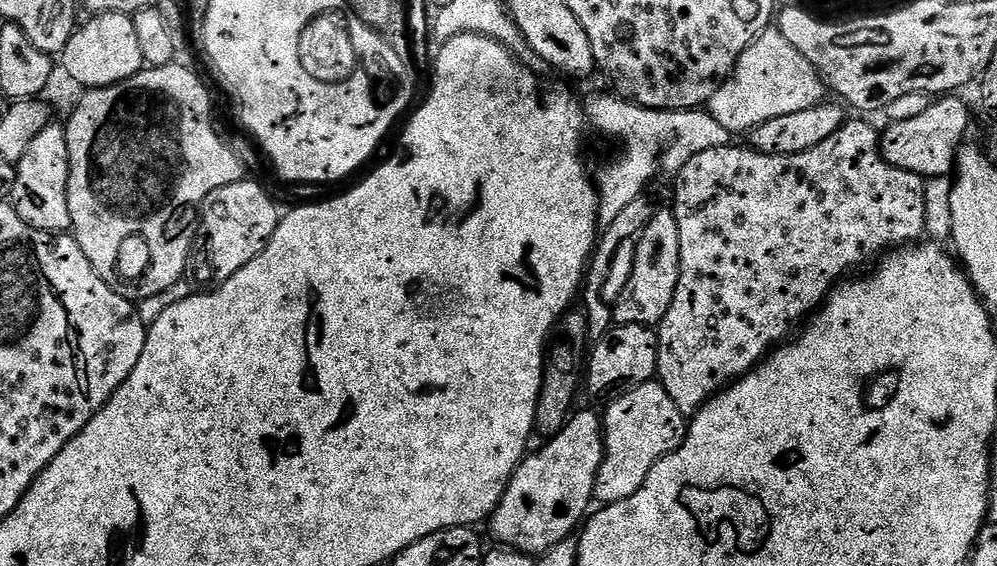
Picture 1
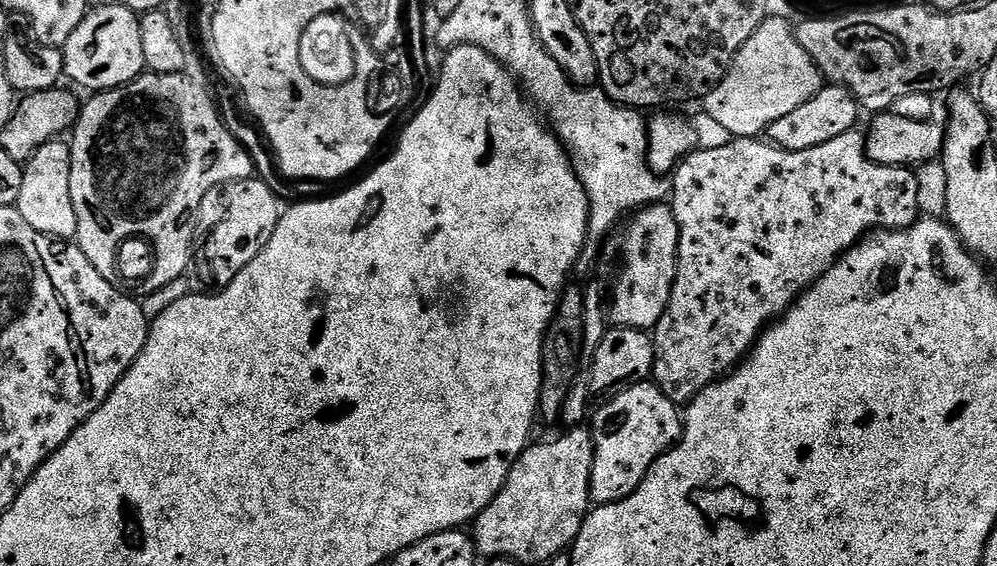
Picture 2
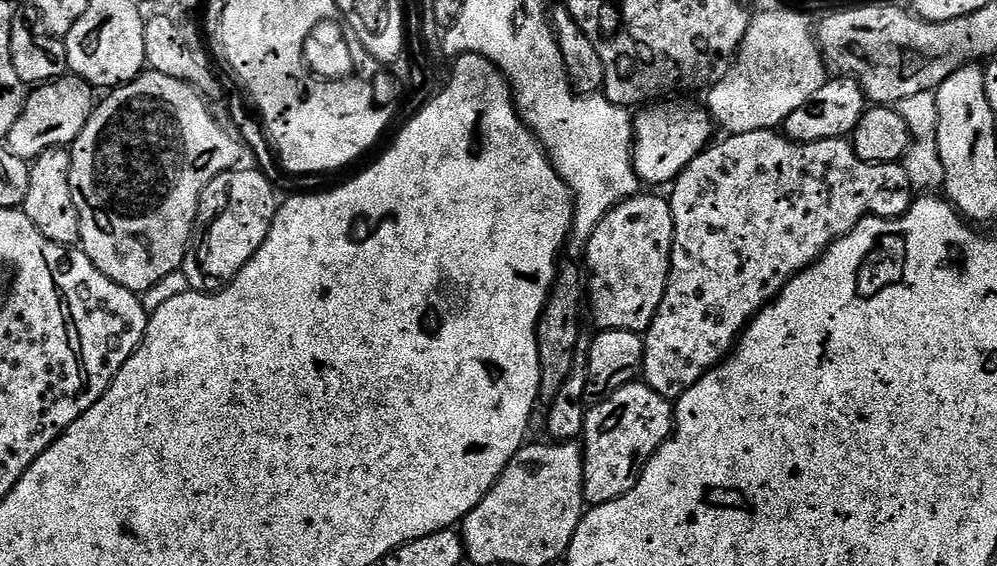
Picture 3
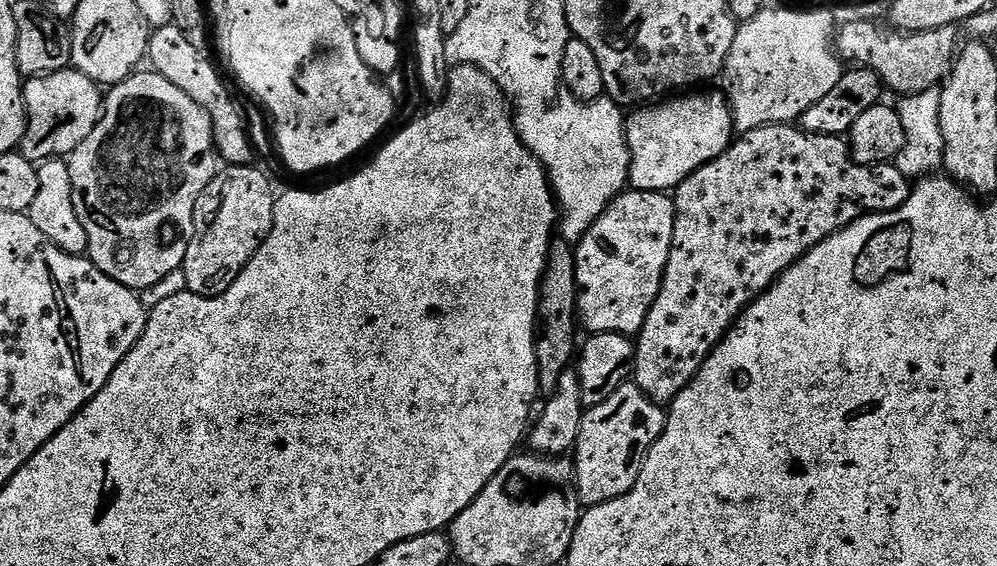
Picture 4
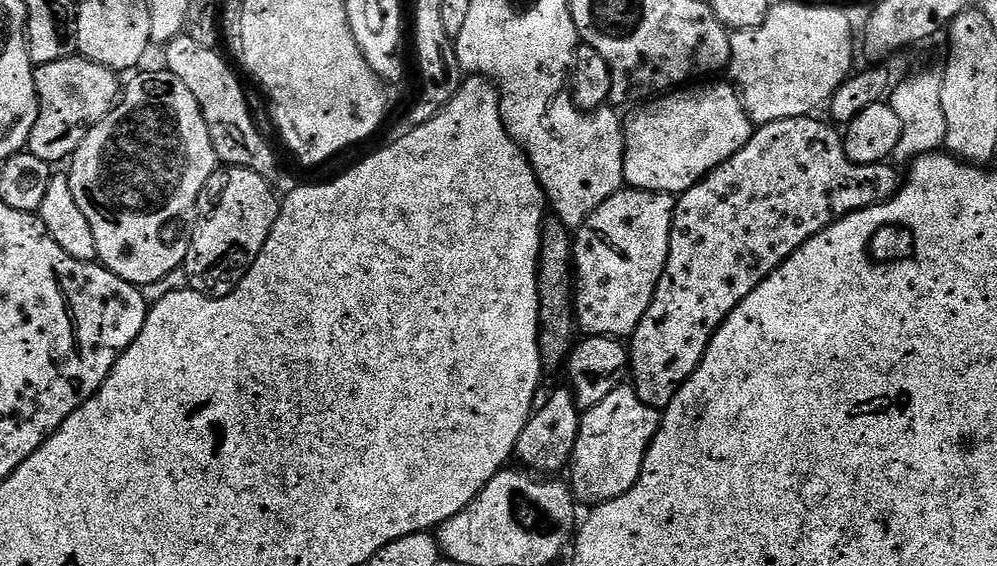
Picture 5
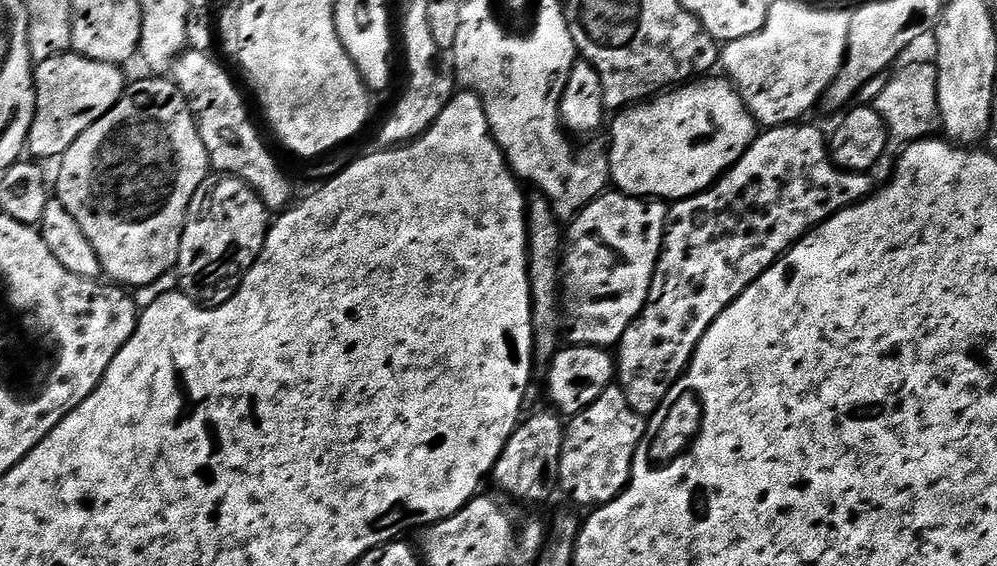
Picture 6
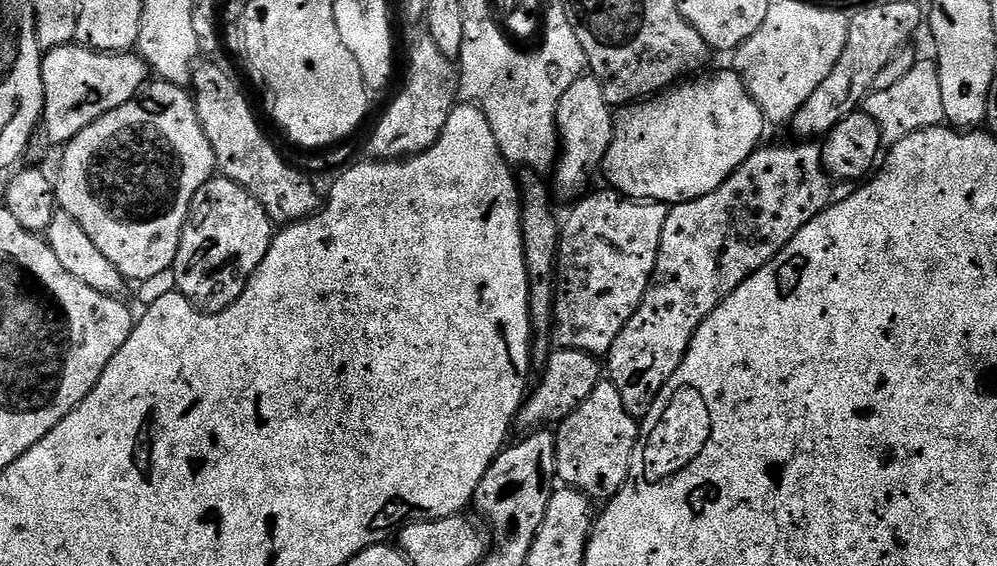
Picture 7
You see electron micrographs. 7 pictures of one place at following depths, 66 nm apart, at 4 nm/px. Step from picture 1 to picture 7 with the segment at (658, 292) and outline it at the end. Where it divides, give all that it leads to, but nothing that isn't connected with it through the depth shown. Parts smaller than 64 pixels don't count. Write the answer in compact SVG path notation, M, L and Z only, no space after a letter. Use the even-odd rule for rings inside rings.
M607 190L585 195L563 221L560 253L556 255L556 306L552 339L557 349L573 348L600 358L614 346L620 331L630 322L644 300L658 258L662 226L666 226L669 205L631 200L621 192Z

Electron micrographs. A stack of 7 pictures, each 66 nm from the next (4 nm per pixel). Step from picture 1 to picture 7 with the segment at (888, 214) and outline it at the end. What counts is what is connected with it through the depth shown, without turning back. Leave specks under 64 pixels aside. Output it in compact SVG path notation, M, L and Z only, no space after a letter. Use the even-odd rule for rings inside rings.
M796 142L793 148L761 146L718 190L697 200L669 207L666 226L658 246L658 258L648 283L644 300L618 334L614 346L606 354L606 376L622 394L626 414L642 418L650 410L656 396L670 382L674 370L684 361L698 326L746 278L766 266L810 222L833 203L834 181L824 169L822 148L816 142Z

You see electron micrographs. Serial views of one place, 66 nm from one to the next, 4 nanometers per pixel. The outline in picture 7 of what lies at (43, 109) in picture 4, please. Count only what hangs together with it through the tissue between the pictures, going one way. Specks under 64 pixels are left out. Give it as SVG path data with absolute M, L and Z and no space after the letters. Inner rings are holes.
M75 42L43 53L42 86L44 87L44 115L42 132L52 144L67 145L78 133L86 130L110 110L133 100L145 87L150 69L136 54L95 52Z

